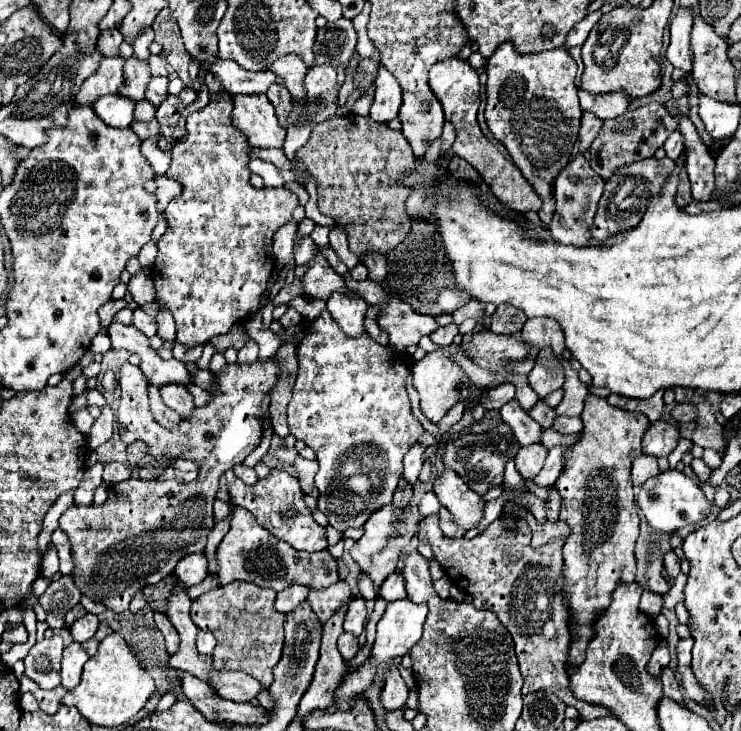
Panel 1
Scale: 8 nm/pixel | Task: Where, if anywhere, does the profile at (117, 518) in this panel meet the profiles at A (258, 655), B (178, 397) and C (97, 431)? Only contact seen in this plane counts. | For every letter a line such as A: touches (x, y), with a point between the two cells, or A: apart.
A: apart
B: touches (189, 414)
C: touches (115, 420)

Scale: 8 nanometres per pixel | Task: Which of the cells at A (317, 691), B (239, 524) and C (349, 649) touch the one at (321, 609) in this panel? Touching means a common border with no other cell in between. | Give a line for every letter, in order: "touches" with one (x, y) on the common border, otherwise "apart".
A: touches (335, 612)
B: touches (325, 586)
C: apart

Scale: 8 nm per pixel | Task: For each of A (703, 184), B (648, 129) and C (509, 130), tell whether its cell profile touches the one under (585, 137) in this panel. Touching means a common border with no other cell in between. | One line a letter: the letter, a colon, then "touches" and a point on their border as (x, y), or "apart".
A: apart
B: touches (595, 138)
C: touches (580, 124)

